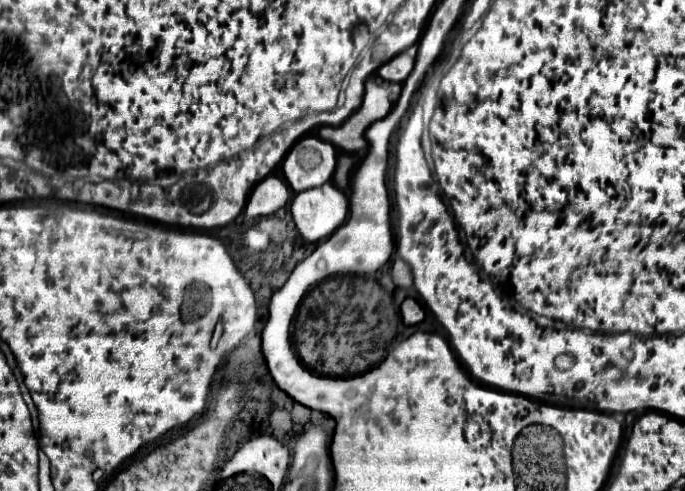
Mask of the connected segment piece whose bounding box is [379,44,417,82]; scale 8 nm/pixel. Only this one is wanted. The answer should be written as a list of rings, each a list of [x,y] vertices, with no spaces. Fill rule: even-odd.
[[[417,44],[407,48],[405,52],[397,54],[393,60],[389,60],[387,64],[383,64],[379,68],[379,76],[383,80],[389,80],[389,82],[403,82],[411,70],[413,70],[413,64],[415,64],[415,54],[417,54]]]

